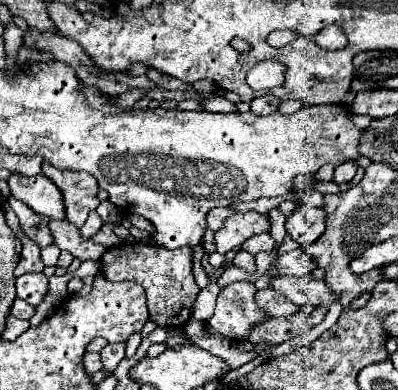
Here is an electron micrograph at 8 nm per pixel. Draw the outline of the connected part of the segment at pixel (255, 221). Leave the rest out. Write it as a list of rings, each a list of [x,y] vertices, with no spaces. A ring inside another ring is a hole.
[[[257,211],[247,213],[233,213],[223,221],[223,227],[215,231],[215,245],[219,253],[227,253],[235,247],[239,247],[245,239],[269,231],[269,217],[261,215]]]

